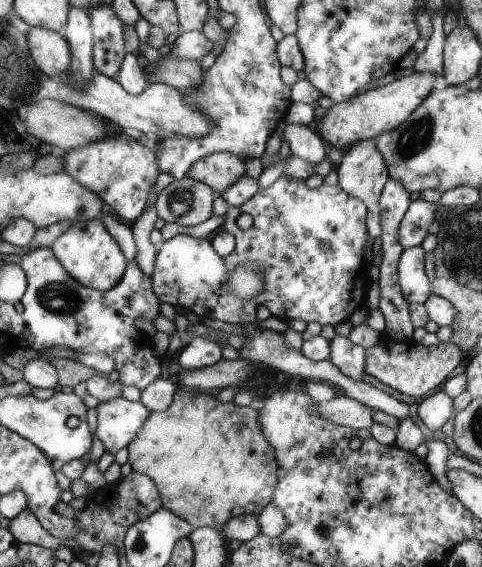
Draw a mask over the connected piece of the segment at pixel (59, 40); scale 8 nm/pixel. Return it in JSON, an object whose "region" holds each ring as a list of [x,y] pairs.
{"region":[[[32,27],[26,36],[30,57],[46,76],[56,80],[71,70],[74,56],[68,40],[61,32]]]}

